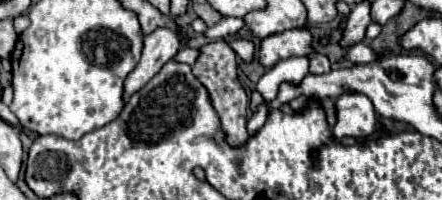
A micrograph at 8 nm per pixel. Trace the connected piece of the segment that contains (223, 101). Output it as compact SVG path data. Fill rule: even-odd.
M213 41L207 43L199 49L199 57L193 65L193 75L197 75L197 79L205 85L205 89L209 91L209 99L221 119L221 131L225 131L225 141L231 147L243 147L249 139L247 133L247 107L249 107L249 99L245 95L245 89L239 83L237 77L237 61L235 61L235 51L227 45L227 41Z

